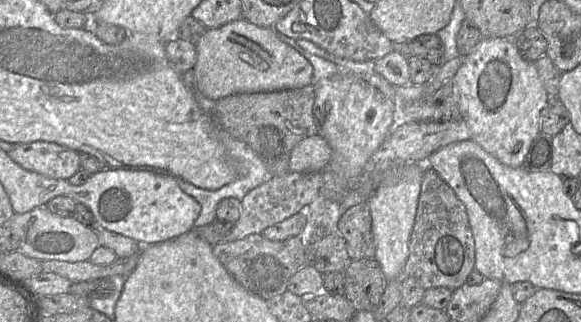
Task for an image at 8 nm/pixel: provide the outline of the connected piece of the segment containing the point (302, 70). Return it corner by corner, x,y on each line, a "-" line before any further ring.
242,18
219,28
207,29
196,45
195,92
212,100
239,93
272,92
303,88
313,84
311,63
280,40
274,28
261,27

